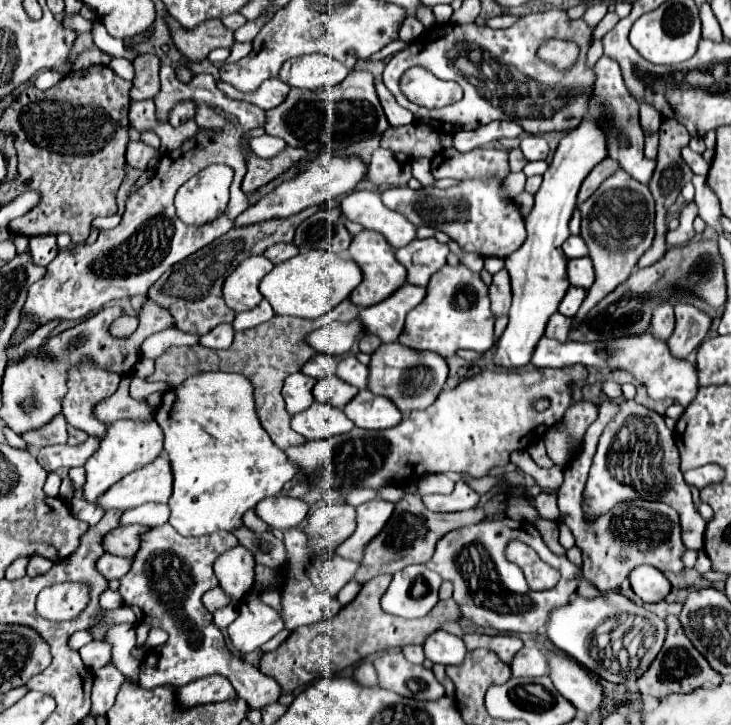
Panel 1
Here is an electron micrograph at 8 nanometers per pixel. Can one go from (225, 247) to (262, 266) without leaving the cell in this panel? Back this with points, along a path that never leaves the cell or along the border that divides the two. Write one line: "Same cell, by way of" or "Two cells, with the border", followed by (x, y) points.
Two cells, with the border (236, 313), (225, 302), (223, 296), (224, 281), (244, 259), (252, 256)

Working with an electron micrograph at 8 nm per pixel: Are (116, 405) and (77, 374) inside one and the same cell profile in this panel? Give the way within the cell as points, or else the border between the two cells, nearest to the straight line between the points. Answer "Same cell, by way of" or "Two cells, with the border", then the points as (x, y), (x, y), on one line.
Two cells, with the border (109, 426), (95, 416), (94, 409), (98, 403), (105, 401), (109, 396), (116, 393), (121, 378)

